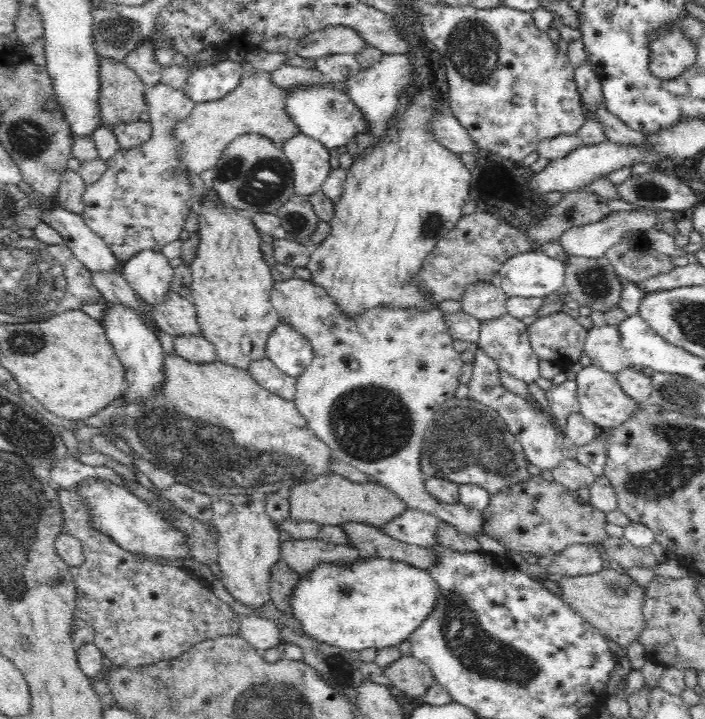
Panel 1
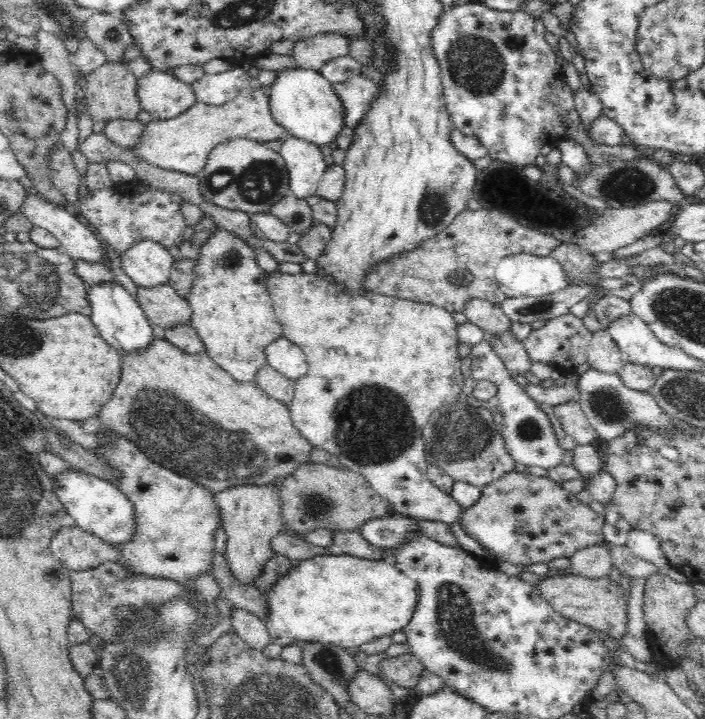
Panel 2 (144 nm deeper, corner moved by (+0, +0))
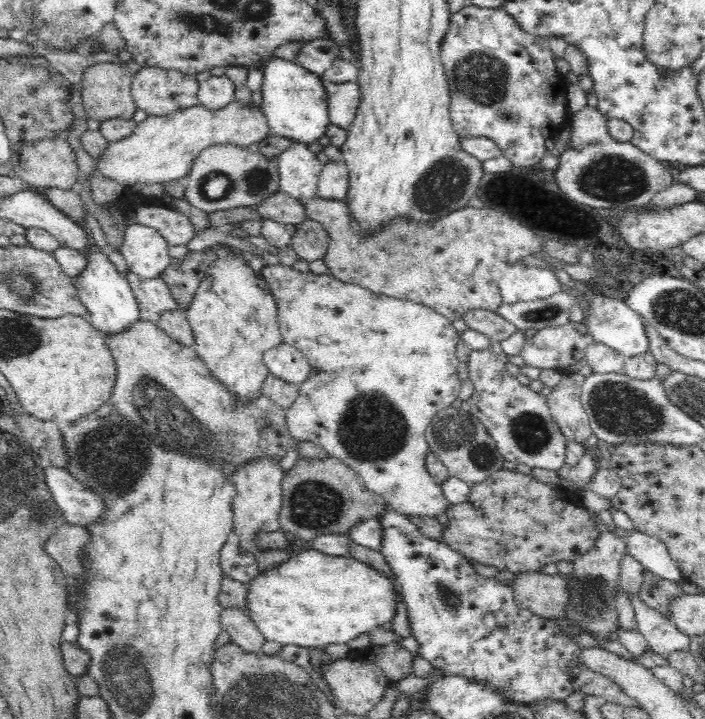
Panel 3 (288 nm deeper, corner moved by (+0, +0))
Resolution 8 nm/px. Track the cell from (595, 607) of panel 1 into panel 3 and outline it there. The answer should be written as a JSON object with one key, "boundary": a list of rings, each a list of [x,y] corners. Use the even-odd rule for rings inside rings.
{"boundary":[[[524,572],[512,580],[512,594],[520,610],[530,610],[548,620],[560,620],[568,602],[566,580],[542,572]]]}

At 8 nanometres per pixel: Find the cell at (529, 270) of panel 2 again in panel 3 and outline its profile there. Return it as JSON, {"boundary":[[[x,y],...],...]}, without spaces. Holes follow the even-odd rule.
{"boundary":[[[516,262],[502,274],[500,290],[502,290],[502,306],[504,306],[518,302],[548,300],[562,292],[562,284],[550,270],[526,268],[520,262]]]}

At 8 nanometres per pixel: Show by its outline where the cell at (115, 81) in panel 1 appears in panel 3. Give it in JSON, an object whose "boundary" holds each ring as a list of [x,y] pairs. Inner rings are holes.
{"boundary":[[[92,64],[80,84],[80,94],[84,102],[86,116],[98,122],[112,120],[112,118],[122,118],[122,120],[132,120],[134,112],[138,110],[134,98],[132,98],[132,82],[134,82],[134,72],[130,72],[126,66],[120,64]]]}

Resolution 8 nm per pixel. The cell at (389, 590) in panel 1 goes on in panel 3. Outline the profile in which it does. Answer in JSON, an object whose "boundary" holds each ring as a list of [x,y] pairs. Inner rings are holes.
{"boundary":[[[298,550],[290,560],[280,562],[268,570],[262,570],[256,578],[248,582],[246,594],[246,614],[260,630],[266,642],[276,642],[280,646],[294,644],[302,648],[324,648],[330,644],[348,644],[360,634],[370,632],[372,628],[382,628],[396,614],[396,596],[392,588],[398,588],[400,582],[390,582],[384,574],[376,572],[368,564],[346,556],[328,556],[318,550]]]}

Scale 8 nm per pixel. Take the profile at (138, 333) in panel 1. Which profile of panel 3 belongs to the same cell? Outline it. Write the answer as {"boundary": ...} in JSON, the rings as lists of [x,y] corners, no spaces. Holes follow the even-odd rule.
{"boundary":[[[90,242],[90,246],[86,246],[84,256],[86,256],[88,264],[76,278],[72,278],[72,286],[78,290],[80,302],[90,310],[90,314],[88,314],[90,322],[102,334],[114,334],[114,332],[126,330],[132,322],[142,318],[140,306],[136,304],[136,298],[132,292],[132,286],[128,284],[126,276],[110,262],[108,254],[102,252],[100,246],[96,246],[96,242]]]}

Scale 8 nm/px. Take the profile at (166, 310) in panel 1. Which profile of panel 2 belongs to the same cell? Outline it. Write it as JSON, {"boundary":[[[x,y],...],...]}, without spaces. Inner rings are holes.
{"boundary":[[[168,284],[156,288],[136,288],[136,302],[144,308],[148,320],[160,328],[170,328],[172,324],[188,324],[192,318],[192,308],[188,300],[180,298]]]}

